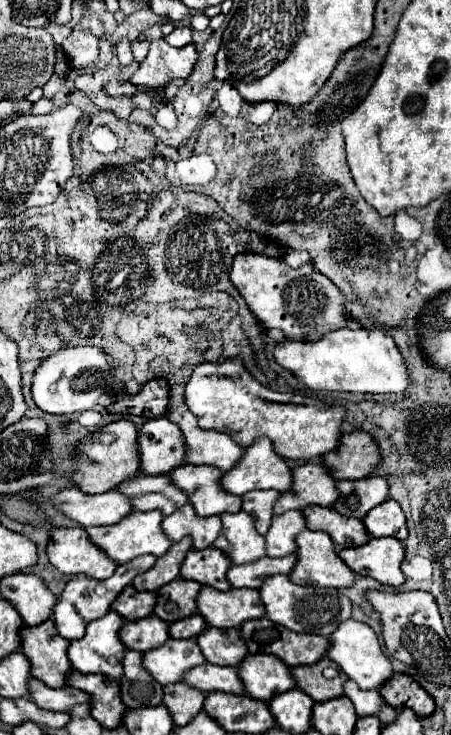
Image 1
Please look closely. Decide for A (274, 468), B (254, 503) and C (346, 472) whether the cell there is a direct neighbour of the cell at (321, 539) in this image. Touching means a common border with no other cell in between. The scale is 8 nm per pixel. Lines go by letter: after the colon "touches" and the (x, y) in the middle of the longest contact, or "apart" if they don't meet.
A: apart
B: apart
C: apart

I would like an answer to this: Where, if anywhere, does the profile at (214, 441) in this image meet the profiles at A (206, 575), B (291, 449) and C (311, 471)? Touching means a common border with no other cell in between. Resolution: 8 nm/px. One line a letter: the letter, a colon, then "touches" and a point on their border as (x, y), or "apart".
A: apart
B: touches (216, 429)
C: apart

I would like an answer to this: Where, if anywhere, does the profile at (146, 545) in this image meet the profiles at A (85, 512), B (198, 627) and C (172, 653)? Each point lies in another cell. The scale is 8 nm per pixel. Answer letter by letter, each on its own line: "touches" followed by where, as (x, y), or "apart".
A: touches (110, 524)
B: apart
C: apart

